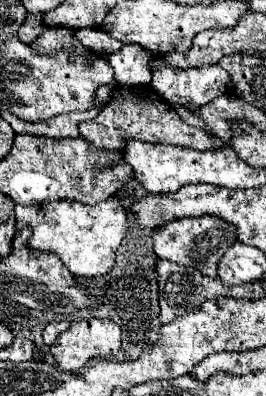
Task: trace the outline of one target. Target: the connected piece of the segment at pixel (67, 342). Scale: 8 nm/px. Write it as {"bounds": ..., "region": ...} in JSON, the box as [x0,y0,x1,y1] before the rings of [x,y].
{"bounds":[50,318,122,372],"region":[[[90,318],[90,320],[72,322],[70,328],[64,330],[56,338],[56,342],[50,346],[50,352],[62,370],[78,372],[82,366],[88,364],[90,358],[116,356],[120,352],[120,344],[122,344],[122,330],[118,324],[114,324],[112,320],[106,320],[106,318]]]}

